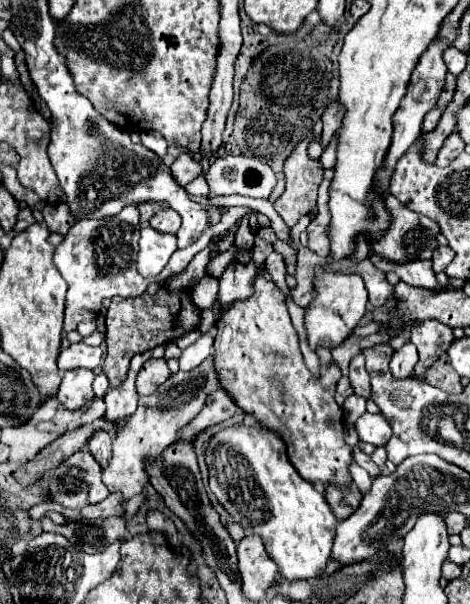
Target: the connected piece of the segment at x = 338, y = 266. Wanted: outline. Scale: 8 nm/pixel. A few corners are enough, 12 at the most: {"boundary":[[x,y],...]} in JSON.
{"boundary":[[365,259],[335,261],[329,269],[365,279],[369,301],[383,307],[397,301],[387,275]]}

